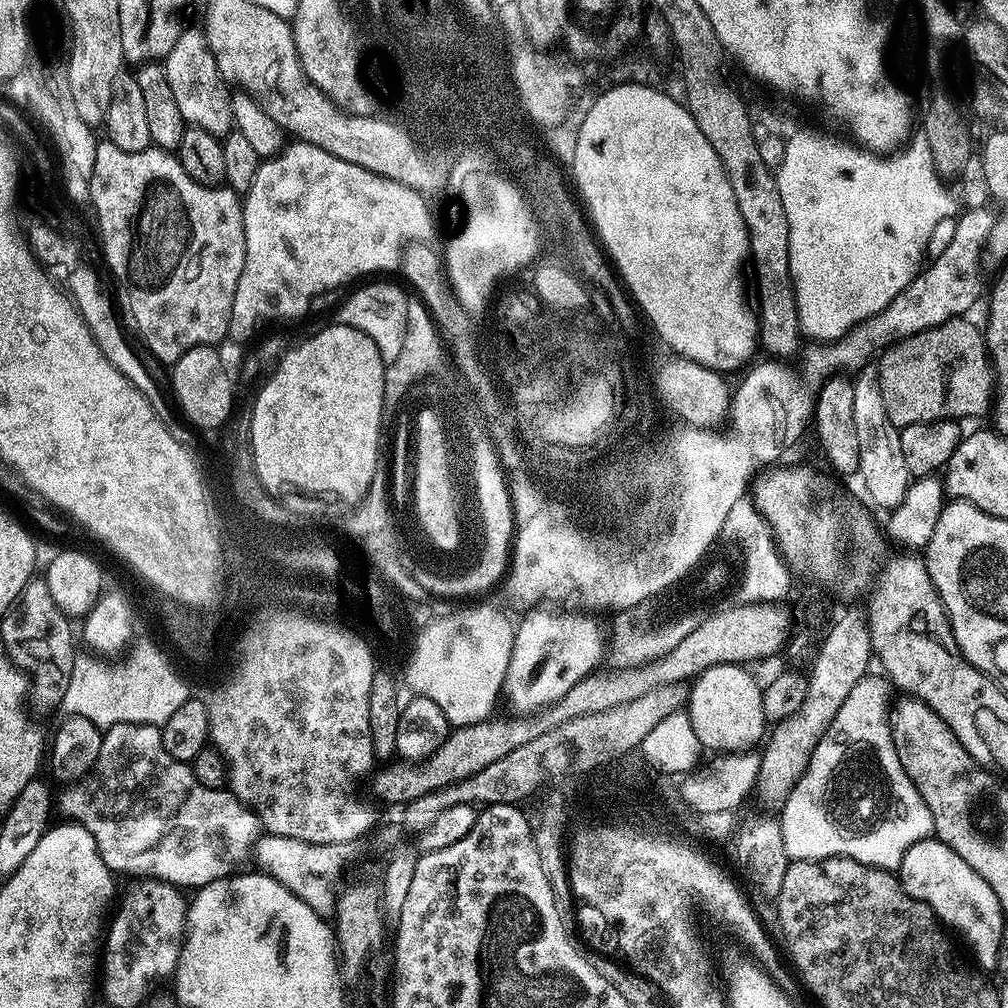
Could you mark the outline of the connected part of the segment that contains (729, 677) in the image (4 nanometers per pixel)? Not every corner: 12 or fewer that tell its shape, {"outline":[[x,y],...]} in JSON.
{"outline":[[710,666],[686,714],[701,749],[765,739],[762,688],[747,667]]}

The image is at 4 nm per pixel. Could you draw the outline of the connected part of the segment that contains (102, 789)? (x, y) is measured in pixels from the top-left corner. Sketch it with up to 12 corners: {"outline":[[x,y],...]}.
{"outline":[[114,725],[61,791],[113,874],[195,890],[239,873],[251,808]]}

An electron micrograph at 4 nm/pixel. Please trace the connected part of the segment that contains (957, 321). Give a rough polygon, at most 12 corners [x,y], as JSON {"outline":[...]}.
{"outline":[[953,318],[885,348],[896,428],[984,416],[998,376]]}

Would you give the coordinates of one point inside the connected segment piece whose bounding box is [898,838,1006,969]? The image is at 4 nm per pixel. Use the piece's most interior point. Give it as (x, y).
(930, 872)

